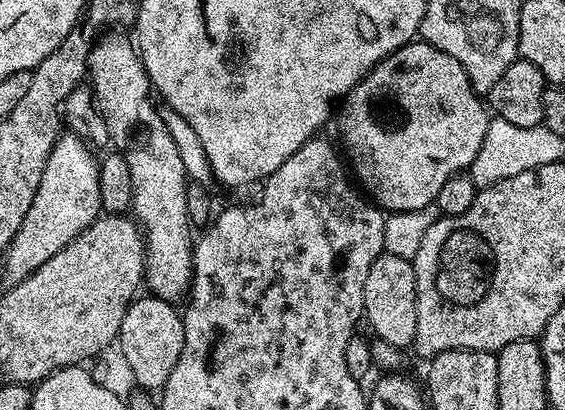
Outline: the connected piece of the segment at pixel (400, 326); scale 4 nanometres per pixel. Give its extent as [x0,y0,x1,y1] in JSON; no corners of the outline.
[363,253,417,349]

